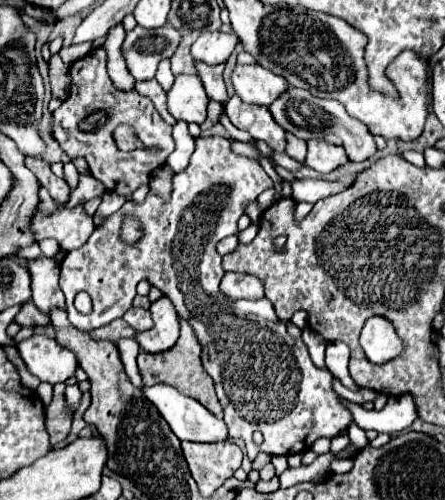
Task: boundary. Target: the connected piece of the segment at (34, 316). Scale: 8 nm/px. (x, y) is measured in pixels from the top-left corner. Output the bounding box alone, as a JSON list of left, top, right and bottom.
[16,301,50,327]

